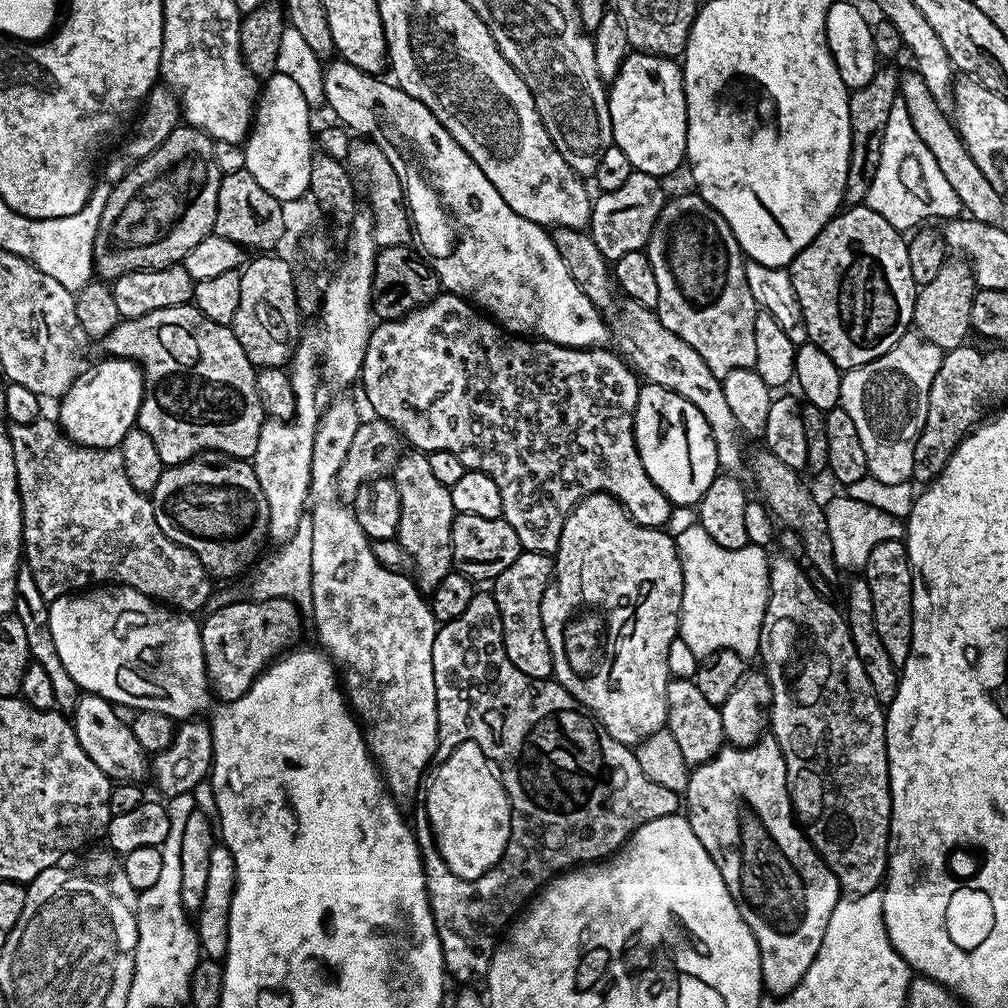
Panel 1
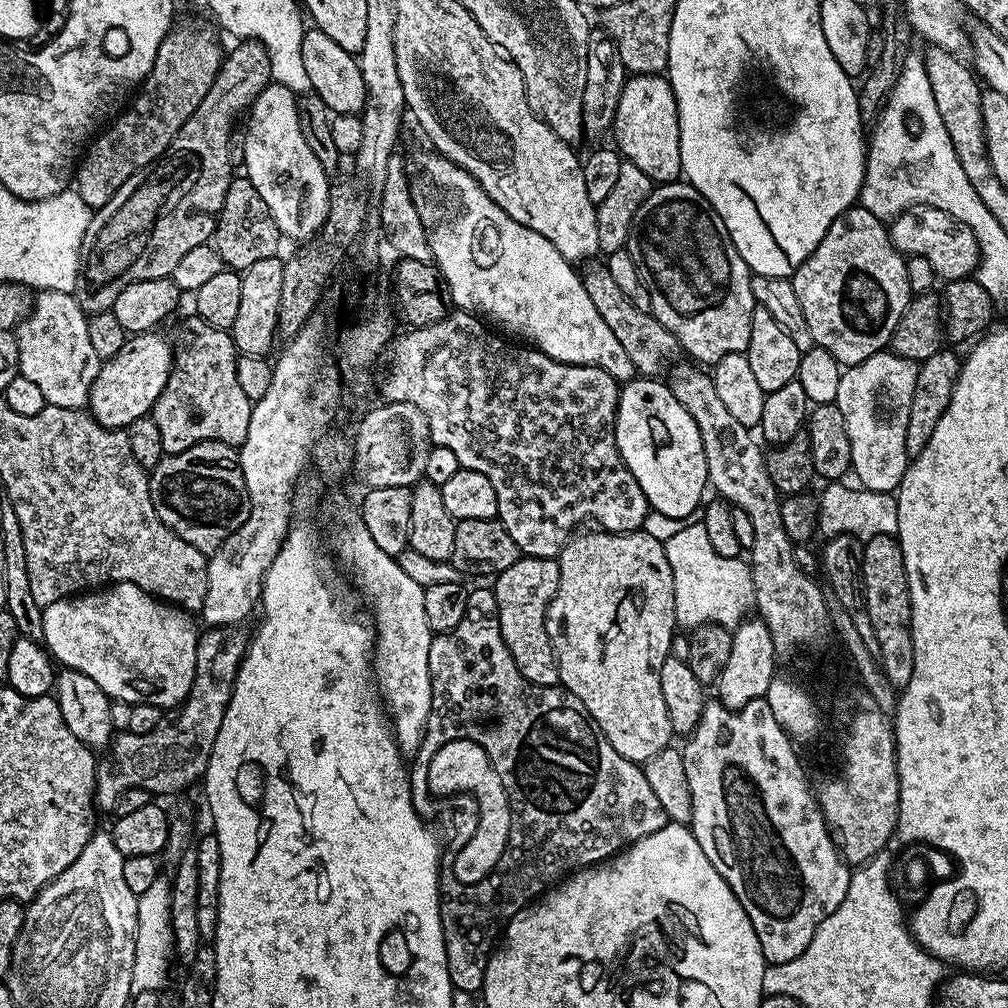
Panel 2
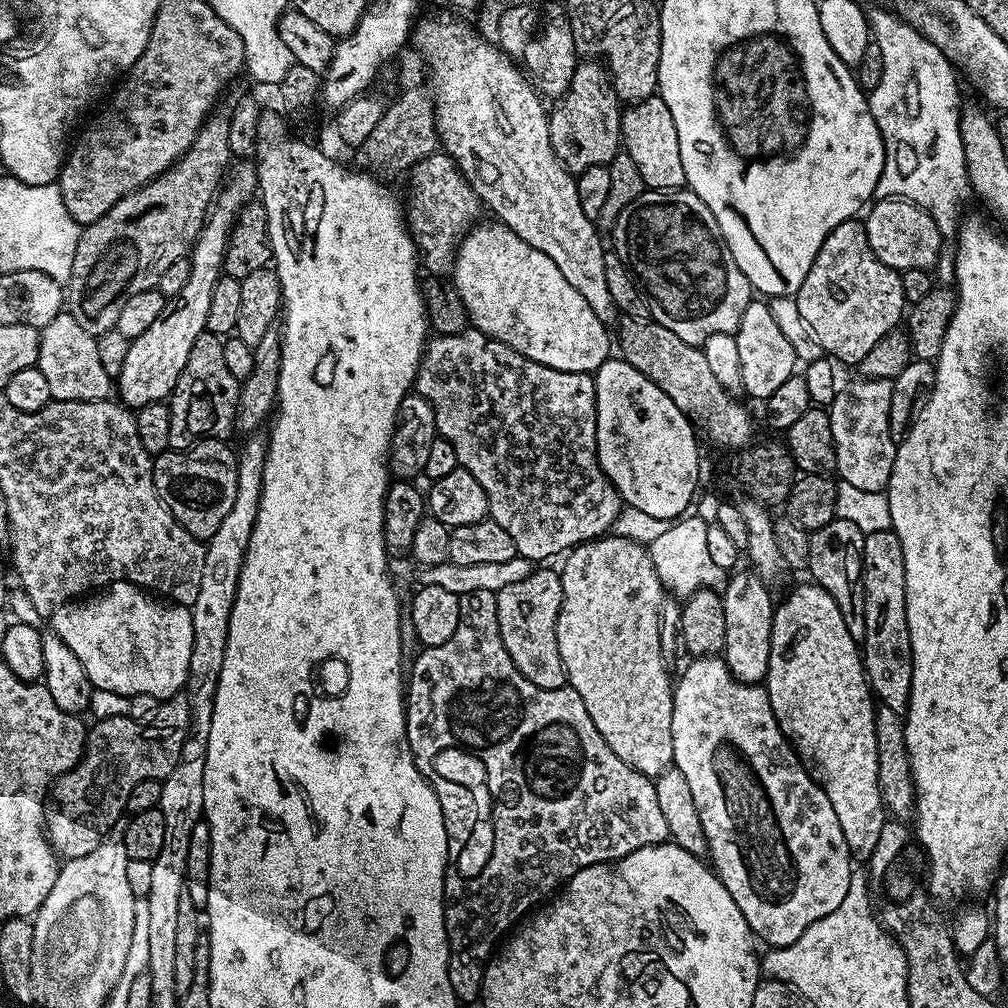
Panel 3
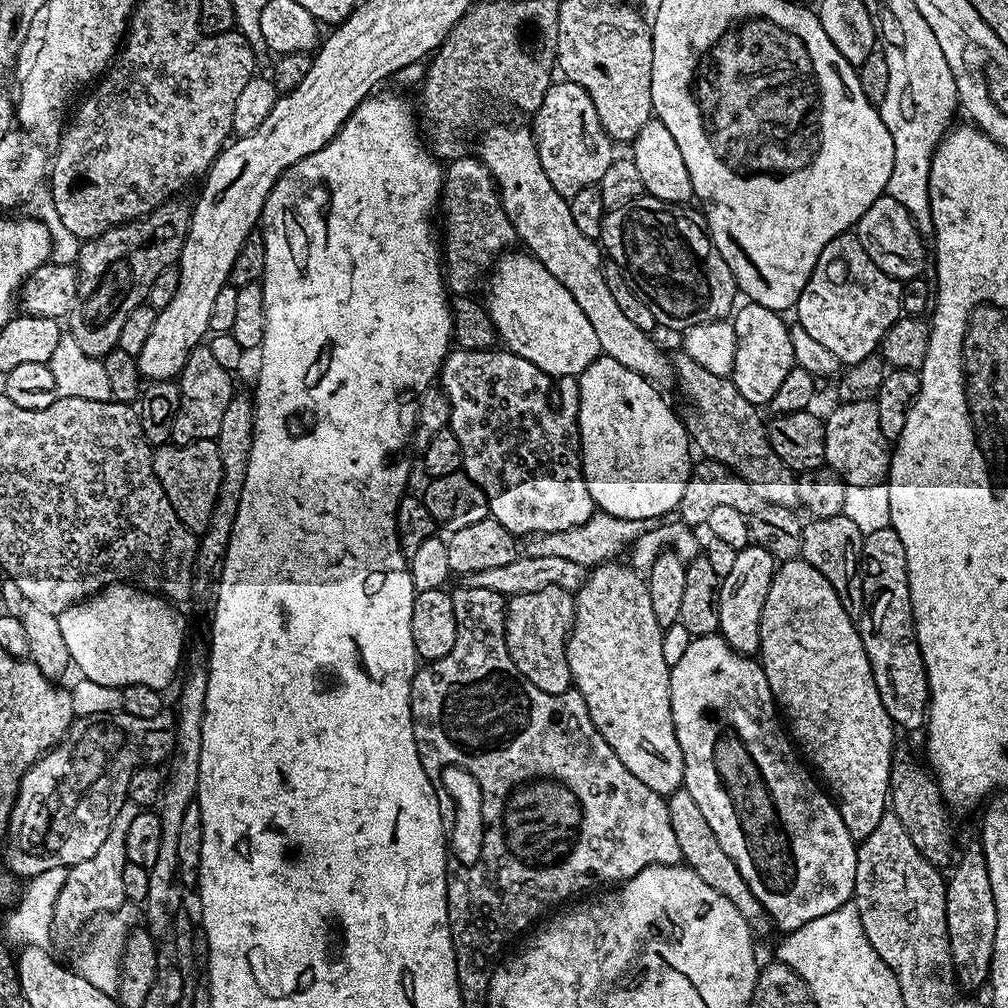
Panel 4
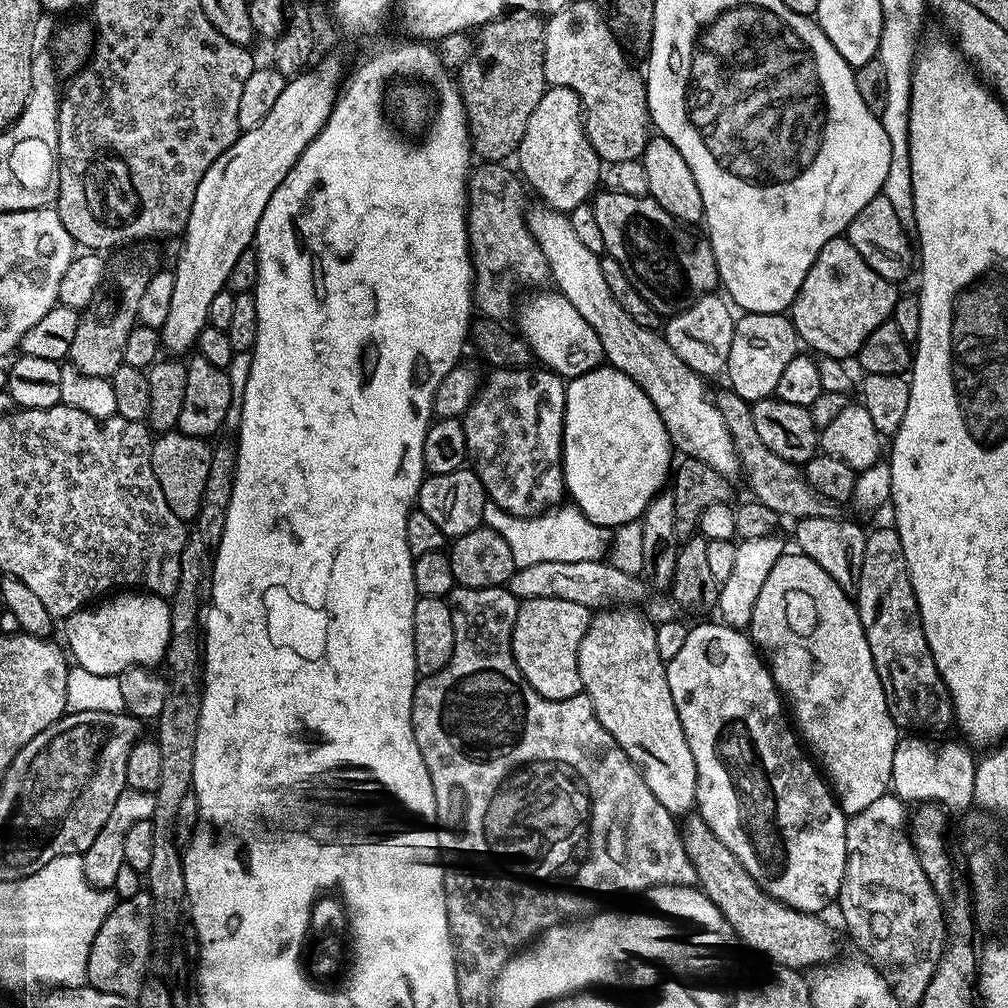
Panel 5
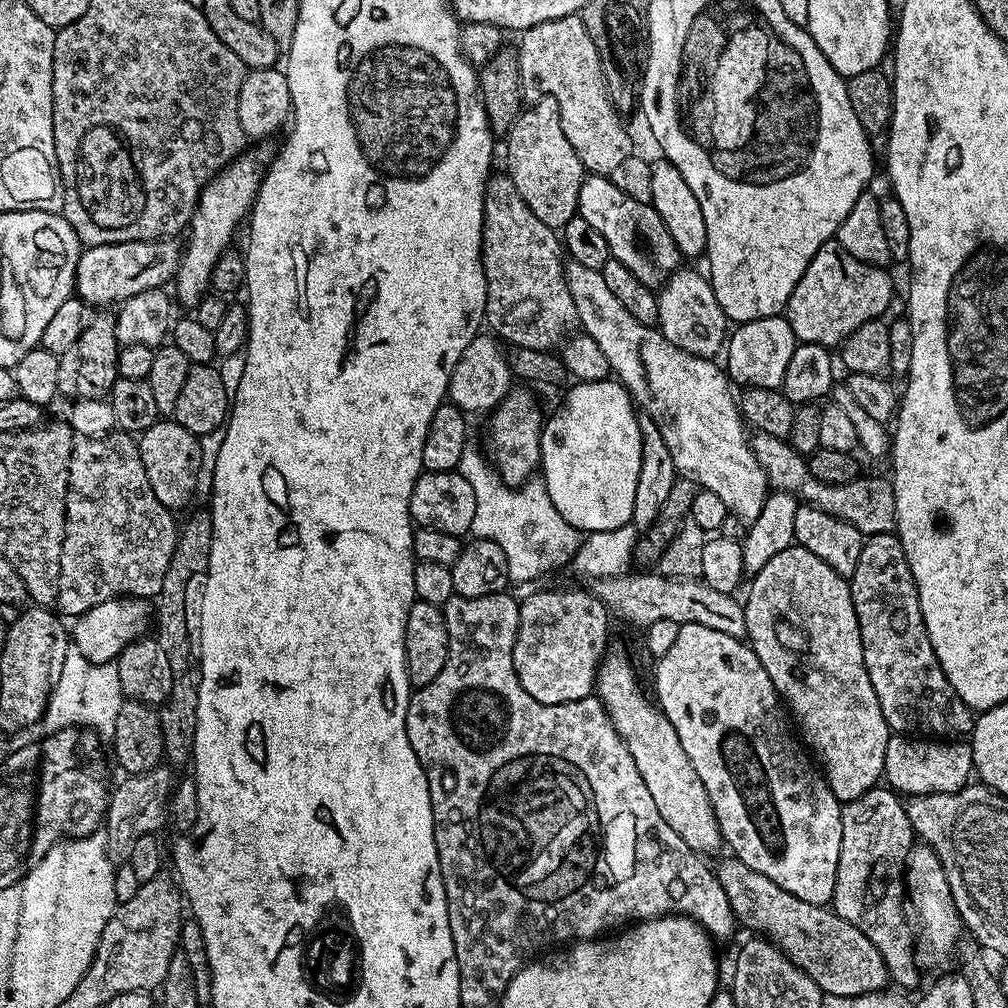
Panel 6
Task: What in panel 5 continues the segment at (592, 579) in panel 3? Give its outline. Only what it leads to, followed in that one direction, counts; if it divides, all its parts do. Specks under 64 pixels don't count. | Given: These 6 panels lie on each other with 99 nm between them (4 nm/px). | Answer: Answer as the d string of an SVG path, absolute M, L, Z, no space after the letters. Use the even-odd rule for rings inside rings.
M613 606L597 611L588 624L586 634L578 646L578 670L582 678L582 692L590 698L598 722L614 737L628 755L633 766L642 774L650 794L666 806L677 818L684 818L696 808L696 767L694 754L686 742L674 698L670 698L668 669L659 657L655 641L657 625L636 606Z

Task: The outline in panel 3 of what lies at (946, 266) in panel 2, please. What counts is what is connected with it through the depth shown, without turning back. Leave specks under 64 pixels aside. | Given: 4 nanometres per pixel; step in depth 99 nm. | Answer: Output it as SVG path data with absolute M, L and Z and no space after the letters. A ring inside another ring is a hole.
M877 199L867 209L867 212L862 223L866 230L868 245L883 264L890 266L899 273L915 268L934 269L933 267L940 260L942 233L932 215L924 208L920 208L917 204L912 204L908 200Z

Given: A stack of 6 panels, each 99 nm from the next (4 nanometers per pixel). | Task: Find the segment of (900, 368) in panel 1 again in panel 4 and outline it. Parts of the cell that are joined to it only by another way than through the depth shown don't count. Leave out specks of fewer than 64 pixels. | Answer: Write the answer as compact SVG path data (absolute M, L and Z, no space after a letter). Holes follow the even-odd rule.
M875 399L849 404L837 403L824 420L826 434L825 465L833 468L848 486L874 486L885 483L890 463L890 440L878 426Z

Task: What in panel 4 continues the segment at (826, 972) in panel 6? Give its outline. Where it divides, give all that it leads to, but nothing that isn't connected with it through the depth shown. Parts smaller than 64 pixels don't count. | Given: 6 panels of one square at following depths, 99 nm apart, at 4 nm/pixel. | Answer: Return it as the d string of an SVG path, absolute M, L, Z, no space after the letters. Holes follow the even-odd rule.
M681 786L678 791L667 796L666 803L670 814L670 826L674 830L674 838L678 842L681 861L690 870L694 870L694 874L698 874L698 878L702 878L702 882L706 882L706 886L718 890L718 894L722 894L722 898L734 902L738 914L742 914L742 918L746 918L753 933L773 931L774 925L772 919L768 917L768 912L762 906L762 902L758 902L758 898L754 898L750 886L746 886L746 878L742 878L742 874L738 874L738 866L734 866L730 854L726 854L726 850L722 850L722 842L718 842L714 830L710 830L706 817L702 815L698 802L694 802L690 790Z

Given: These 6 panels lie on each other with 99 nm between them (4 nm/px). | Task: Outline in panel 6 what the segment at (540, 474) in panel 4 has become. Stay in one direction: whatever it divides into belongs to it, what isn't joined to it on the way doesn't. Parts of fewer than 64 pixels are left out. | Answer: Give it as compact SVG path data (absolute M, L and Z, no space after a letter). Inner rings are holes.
M516 386L506 394L504 400L487 417L488 433L484 436L488 443L487 455L494 461L496 471L506 484L513 486L527 484L540 466L540 432L544 428L546 416L540 413L540 404L535 394L527 390L532 391L524 386Z

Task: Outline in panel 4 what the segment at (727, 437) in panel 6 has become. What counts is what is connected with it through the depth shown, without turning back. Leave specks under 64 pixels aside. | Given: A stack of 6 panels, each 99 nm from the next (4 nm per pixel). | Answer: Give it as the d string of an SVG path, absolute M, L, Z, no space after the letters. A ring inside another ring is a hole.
M494 125L481 140L479 137L478 159L496 179L500 201L514 226L517 241L574 294L574 302L578 302L582 314L586 314L590 326L594 326L594 334L598 334L601 353L614 358L614 362L622 362L622 366L642 374L657 386L664 386L667 380L669 383L674 376L673 363L664 357L663 350L652 341L653 337L638 330L638 326L622 314L618 302L614 302L614 294L610 294L610 286L606 286L601 245L586 238L586 234L581 234L578 226L574 226L568 200L550 186L550 178L546 178L546 170L542 170L531 131L527 127L512 129Z

